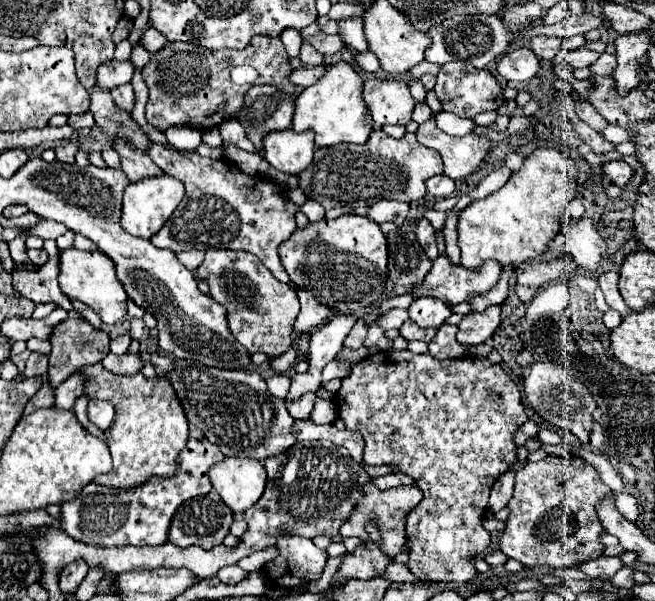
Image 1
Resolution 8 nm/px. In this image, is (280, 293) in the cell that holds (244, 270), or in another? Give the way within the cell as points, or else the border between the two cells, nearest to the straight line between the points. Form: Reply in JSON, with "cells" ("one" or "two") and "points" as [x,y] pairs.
{"cells":"one","points":[[262,280]]}

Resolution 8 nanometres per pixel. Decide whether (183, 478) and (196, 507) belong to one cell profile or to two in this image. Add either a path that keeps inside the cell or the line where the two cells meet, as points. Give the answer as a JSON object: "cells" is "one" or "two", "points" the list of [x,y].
{"cells":"two","points":[[169,541],[170,525],[172,525],[173,516],[181,507],[181,504],[195,496],[209,494],[212,489]]}

